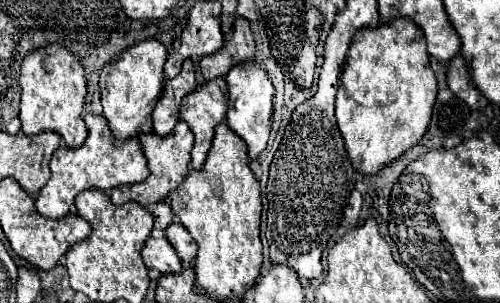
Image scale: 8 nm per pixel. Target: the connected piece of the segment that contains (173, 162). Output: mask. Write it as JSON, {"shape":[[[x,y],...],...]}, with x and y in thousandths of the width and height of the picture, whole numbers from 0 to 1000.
{"shape":[[[360,399],[336,452],[312,452],[312,439],[292,439],[292,446],[276,446],[276,465],[280,465],[284,498],[296,525],[300,584],[284,604],[272,604],[272,611],[248,611],[248,617],[240,611],[240,617],[224,624],[220,657],[224,657],[228,677],[248,677],[252,663],[272,663],[284,683],[304,677],[304,670],[320,670],[336,650],[340,630],[348,630],[368,597],[368,584],[380,564],[380,498],[384,498],[388,446],[368,399]]]}

